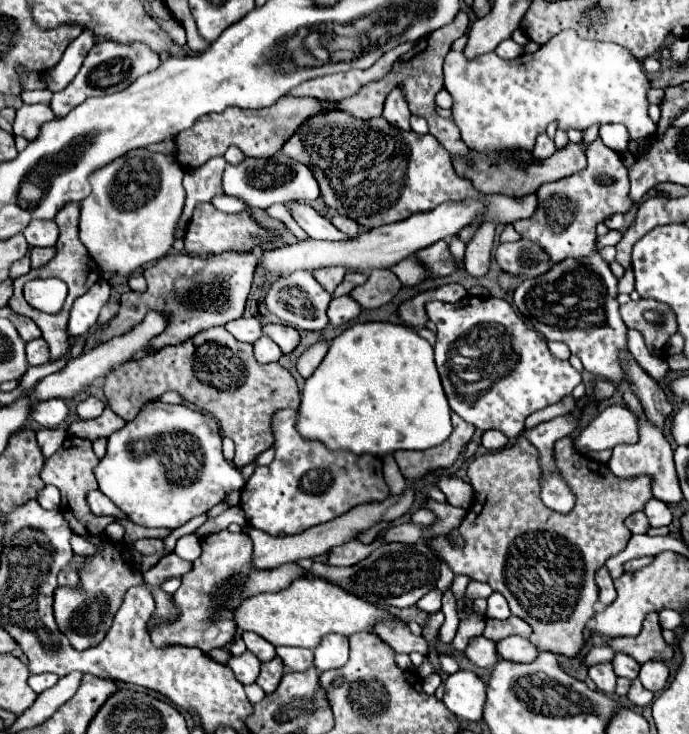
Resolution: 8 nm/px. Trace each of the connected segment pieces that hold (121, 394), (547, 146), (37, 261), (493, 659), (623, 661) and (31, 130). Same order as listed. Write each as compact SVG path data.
M213 326L181 344L165 346L149 352L149 356L121 364L105 378L107 402L127 422L137 416L145 402L159 398L167 390L177 390L187 402L215 416L223 434L235 442L233 464L237 468L253 462L273 446L273 412L299 408L295 378L279 364L257 364L253 344L239 342L225 326Z
M541 134L541 136L537 138L535 148L533 148L533 158L535 158L535 160L545 160L545 158L549 158L553 152L555 152L553 140L551 140L547 134Z
M31 248L31 268L45 266L55 256L55 248Z
M485 636L471 638L469 646L465 648L465 654L473 664L477 664L481 668L493 668L493 664L499 662L497 644Z
M615 652L615 658L611 664L613 664L613 670L617 676L625 676L629 680L635 680L639 674L639 668L641 668L629 654L623 654L623 652Z
M23 104L17 110L17 118L13 124L13 134L21 134L27 140L33 140L39 134L39 126L53 120L53 112L45 104Z

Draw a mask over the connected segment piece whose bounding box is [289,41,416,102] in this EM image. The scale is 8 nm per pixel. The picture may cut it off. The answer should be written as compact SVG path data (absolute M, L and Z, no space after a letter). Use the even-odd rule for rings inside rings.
M413 41L397 44L395 48L385 52L367 70L349 70L349 72L337 72L337 74L313 78L313 80L307 80L305 84L299 84L289 94L291 96L313 96L319 102L341 102L343 98L357 94L365 84L373 80L383 80L389 74L389 68L393 66L393 62L405 52L409 52L409 48L413 48L415 44L416 42Z

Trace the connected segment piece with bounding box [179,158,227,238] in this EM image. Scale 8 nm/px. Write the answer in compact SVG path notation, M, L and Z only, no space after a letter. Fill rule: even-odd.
M211 158L201 168L185 172L183 186L185 186L185 192L187 192L187 202L185 202L185 210L183 210L183 216L181 216L179 238L183 238L185 226L191 218L197 202L211 202L215 196L225 194L225 192L221 192L221 176L223 176L225 164L227 164L225 158Z

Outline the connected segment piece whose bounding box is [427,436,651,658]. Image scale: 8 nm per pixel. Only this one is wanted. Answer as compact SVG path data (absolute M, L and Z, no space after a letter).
M519 436L517 442L505 446L505 448L501 448L501 450L497 450L497 452L489 452L489 454L483 454L483 456L477 456L477 458L473 458L473 460L469 462L467 478L469 478L469 484L473 486L475 498L473 498L471 508L469 508L467 514L465 514L465 520L463 520L461 526L459 526L459 536L463 538L465 544L463 544L461 548L457 548L457 546L453 546L453 542L451 542L447 536L443 536L443 534L441 534L441 536L429 538L427 544L439 554L439 558L453 570L455 576L465 574L465 576L469 576L469 578L473 578L473 580L487 582L493 590L501 592L501 594L507 598L507 602L509 602L511 614L523 618L523 620L533 628L533 634L529 636L529 640L531 640L533 644L537 644L539 650L551 650L551 652L565 654L565 656L573 658L573 656L577 656L579 650L581 650L581 644L583 644L583 628L587 626L587 622L589 622L589 620L593 618L593 614L595 614L595 604L597 604L597 598L599 598L599 586L595 584L595 572L597 572L597 568L601 568L611 556L617 556L619 552L625 550L627 540L629 540L631 534L629 534L629 530L625 528L623 522L625 522L625 518L627 518L629 514L633 514L635 510L641 510L643 504L645 504L645 500L651 498L651 488L649 488L649 482L651 482L651 480L649 480L647 476L639 476L639 478L631 478L631 480L621 480L621 478L613 476L605 464L599 464L599 462L595 462L595 460L591 460L591 458L587 458L587 456L575 452L571 438L561 438L561 440L557 440L553 452L555 452L557 472L559 472L561 478L569 484L569 488L577 488L577 492L575 492L577 502L575 502L575 508L571 510L571 514L557 514L557 512L549 510L549 508L541 502L541 464L539 464L539 452L537 452L537 448L535 448L529 440L525 440L525 438Z

